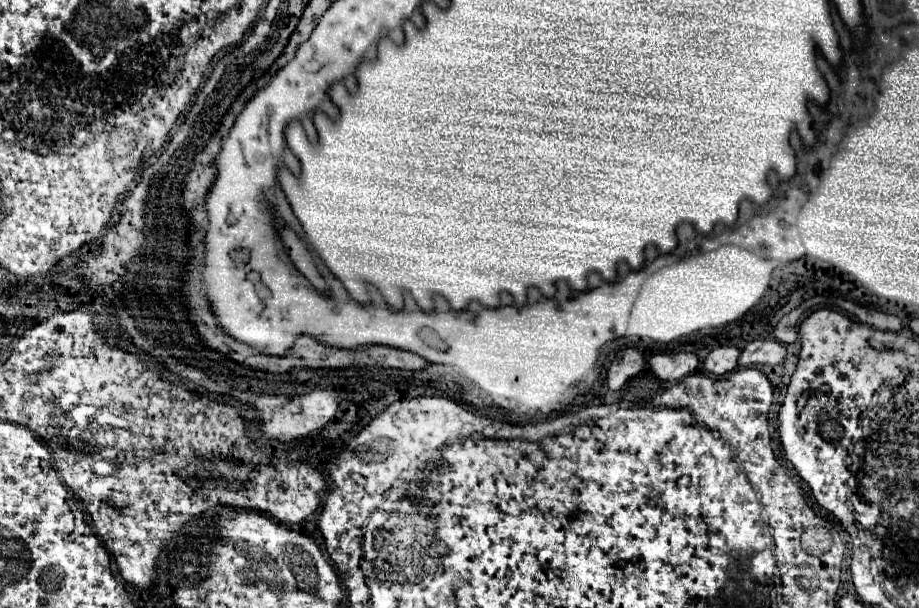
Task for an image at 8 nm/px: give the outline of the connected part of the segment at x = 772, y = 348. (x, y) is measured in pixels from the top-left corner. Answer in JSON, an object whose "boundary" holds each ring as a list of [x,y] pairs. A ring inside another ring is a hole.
{"boundary":[[[758,339],[758,341],[750,341],[744,347],[738,363],[740,363],[740,367],[750,367],[750,365],[756,365],[756,363],[778,365],[784,359],[784,355],[786,355],[786,351],[778,341]]]}

